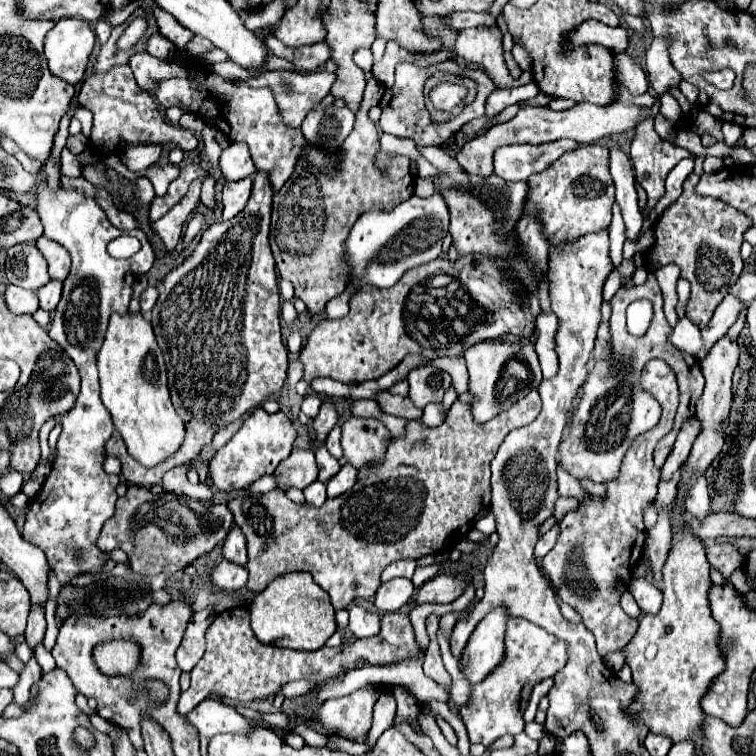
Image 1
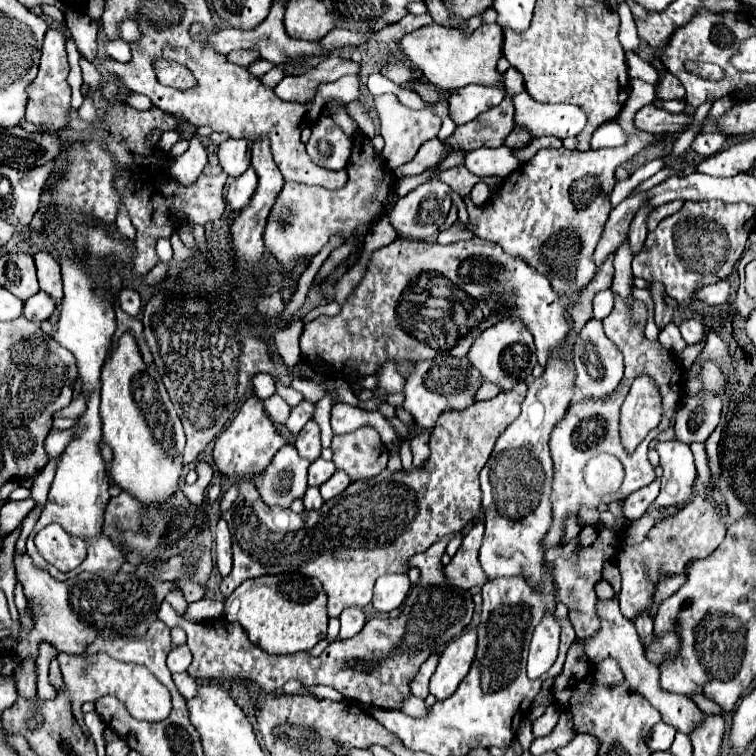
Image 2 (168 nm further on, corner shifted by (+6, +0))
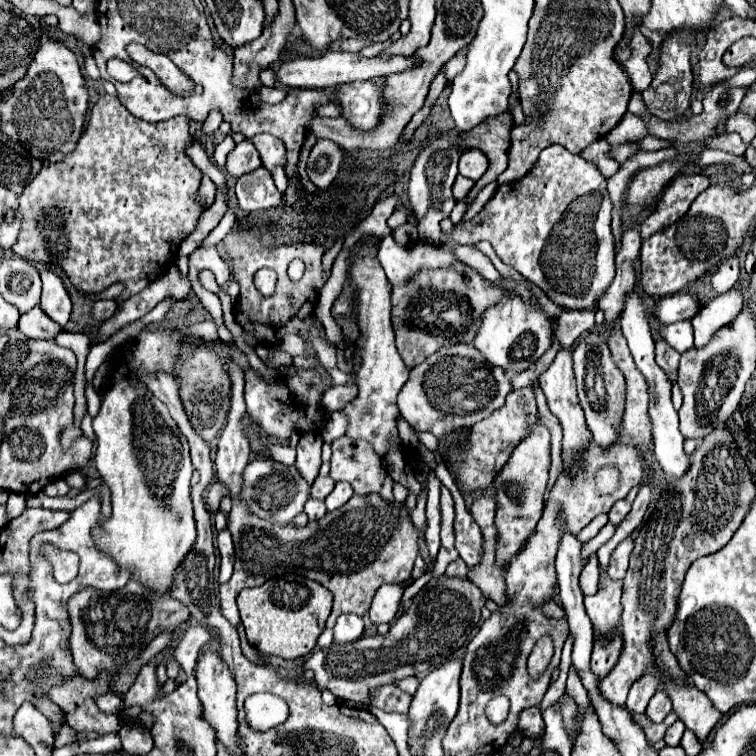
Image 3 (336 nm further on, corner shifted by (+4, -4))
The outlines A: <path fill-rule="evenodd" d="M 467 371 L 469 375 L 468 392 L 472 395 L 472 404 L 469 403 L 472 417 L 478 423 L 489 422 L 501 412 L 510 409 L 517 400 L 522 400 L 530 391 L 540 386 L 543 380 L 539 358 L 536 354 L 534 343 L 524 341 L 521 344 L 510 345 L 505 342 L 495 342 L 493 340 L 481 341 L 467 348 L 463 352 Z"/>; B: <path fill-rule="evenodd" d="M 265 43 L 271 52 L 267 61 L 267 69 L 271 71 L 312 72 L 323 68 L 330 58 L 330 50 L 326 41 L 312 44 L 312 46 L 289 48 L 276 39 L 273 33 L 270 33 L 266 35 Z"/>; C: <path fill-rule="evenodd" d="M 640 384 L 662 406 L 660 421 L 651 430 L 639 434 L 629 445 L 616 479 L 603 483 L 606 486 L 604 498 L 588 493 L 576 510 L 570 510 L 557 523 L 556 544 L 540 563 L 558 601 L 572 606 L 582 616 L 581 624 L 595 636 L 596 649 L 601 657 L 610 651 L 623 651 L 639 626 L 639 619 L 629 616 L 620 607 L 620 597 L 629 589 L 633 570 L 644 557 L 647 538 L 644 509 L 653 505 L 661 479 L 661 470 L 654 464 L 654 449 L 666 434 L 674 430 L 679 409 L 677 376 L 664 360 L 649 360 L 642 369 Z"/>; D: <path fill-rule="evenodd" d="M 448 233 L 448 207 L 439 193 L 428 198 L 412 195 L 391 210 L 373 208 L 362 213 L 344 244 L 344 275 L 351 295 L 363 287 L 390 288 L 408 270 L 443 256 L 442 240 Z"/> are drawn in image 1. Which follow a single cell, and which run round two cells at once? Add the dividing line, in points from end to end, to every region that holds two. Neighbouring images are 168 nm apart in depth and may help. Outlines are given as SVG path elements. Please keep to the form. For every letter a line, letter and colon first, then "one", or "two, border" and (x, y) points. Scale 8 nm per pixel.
A: one
B: two, border (271, 55), (275, 54), (286, 58), (295, 70)
C: one
D: one

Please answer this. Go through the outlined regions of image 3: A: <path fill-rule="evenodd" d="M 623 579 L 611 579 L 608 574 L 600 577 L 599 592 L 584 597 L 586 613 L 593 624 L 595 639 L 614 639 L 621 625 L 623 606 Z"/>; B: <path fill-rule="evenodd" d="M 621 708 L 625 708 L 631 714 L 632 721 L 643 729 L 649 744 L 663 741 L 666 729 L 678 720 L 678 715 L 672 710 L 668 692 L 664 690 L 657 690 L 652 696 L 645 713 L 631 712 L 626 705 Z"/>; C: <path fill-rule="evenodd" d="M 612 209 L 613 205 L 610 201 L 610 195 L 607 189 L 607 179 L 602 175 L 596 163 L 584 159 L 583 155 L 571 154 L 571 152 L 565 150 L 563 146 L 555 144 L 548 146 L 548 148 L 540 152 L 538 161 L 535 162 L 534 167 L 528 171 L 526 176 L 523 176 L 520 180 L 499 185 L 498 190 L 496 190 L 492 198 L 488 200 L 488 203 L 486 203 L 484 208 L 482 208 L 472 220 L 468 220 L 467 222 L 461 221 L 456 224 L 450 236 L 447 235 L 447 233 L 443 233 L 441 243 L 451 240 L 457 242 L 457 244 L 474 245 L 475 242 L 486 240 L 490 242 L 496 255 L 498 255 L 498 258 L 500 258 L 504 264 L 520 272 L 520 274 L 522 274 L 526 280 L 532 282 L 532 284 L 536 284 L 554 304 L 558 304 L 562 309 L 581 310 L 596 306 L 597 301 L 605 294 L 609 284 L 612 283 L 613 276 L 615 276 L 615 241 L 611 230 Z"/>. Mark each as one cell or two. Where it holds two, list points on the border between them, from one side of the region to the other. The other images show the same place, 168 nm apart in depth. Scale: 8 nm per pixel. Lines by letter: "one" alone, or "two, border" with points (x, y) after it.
A: one
B: two, border (671, 709), (659, 722), (653, 721), (644, 713)
C: one

